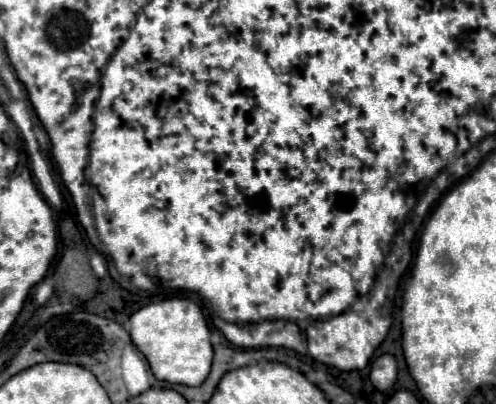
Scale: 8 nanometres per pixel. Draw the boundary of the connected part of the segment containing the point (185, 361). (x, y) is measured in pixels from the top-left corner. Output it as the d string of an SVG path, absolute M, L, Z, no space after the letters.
M167 298L147 304L131 316L131 340L147 356L157 380L201 386L213 364L213 346L201 308L187 298Z

